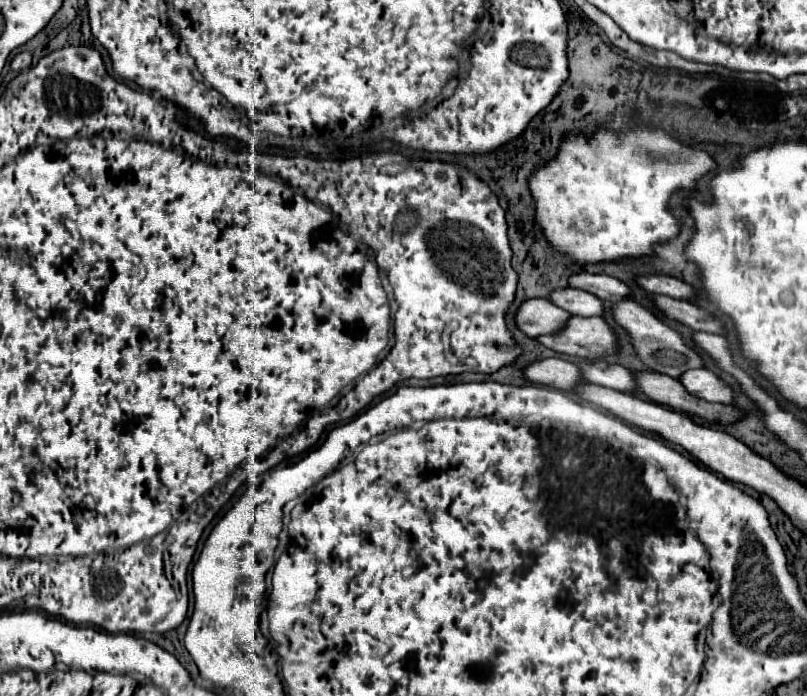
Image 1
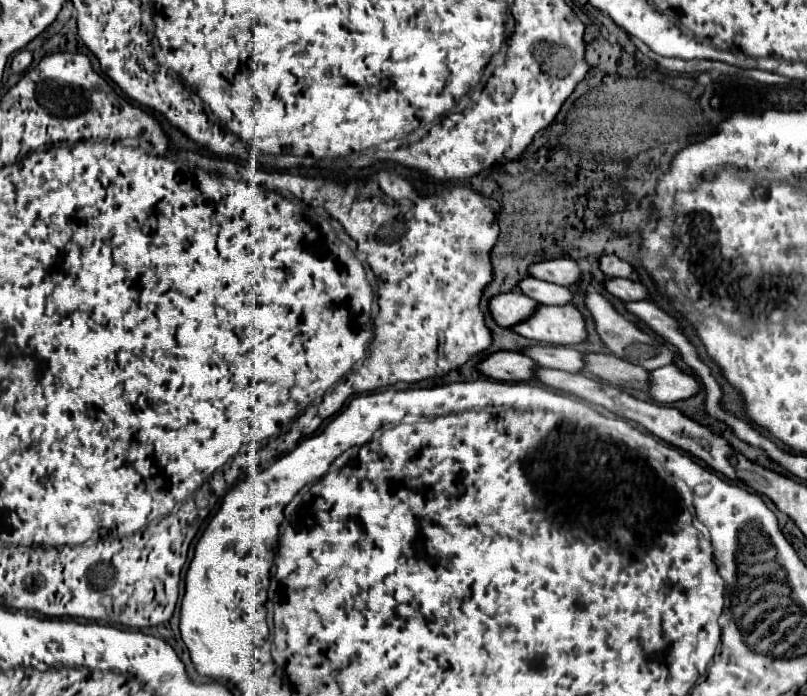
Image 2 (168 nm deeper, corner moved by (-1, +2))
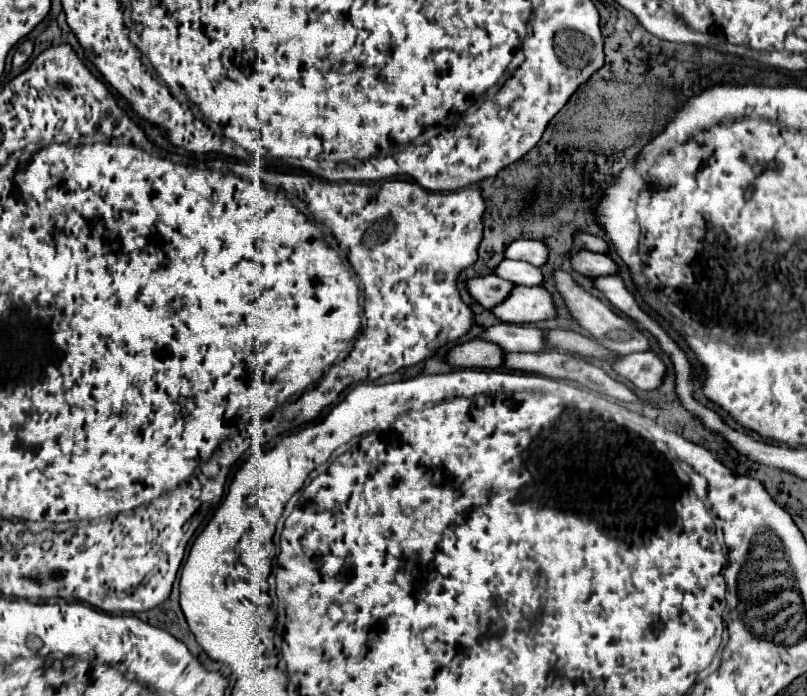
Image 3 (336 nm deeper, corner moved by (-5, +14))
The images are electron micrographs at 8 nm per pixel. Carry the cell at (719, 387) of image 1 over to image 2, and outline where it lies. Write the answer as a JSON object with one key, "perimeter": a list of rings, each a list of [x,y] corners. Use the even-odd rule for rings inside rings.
{"perimeter":[[[661,366],[649,372],[647,394],[655,402],[677,402],[697,394],[699,382],[691,374],[683,374],[677,366]]]}

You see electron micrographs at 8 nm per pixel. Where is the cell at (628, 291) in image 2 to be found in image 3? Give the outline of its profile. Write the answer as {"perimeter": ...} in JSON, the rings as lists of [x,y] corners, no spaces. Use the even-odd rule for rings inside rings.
{"perimeter":[[[579,250],[571,256],[573,268],[589,278],[599,278],[599,276],[617,276],[619,266],[607,256],[607,254],[595,254],[589,250]]]}

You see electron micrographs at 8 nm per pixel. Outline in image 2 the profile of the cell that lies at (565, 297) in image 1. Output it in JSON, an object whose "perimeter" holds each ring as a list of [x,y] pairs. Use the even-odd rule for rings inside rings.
{"perimeter":[[[527,276],[517,282],[519,292],[533,298],[539,304],[569,304],[571,292],[565,286],[557,286],[545,280],[537,280],[533,276]]]}

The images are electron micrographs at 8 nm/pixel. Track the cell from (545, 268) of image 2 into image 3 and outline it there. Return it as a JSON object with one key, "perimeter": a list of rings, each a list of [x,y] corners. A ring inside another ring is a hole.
{"perimeter":[[[515,240],[513,244],[509,244],[505,256],[511,260],[529,262],[533,266],[545,266],[549,258],[549,248],[539,240]]]}

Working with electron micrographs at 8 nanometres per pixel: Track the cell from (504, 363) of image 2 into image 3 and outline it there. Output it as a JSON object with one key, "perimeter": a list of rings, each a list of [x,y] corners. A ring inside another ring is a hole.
{"perimeter":[[[471,340],[455,346],[447,354],[447,362],[459,368],[501,368],[505,354],[497,344],[487,340]]]}

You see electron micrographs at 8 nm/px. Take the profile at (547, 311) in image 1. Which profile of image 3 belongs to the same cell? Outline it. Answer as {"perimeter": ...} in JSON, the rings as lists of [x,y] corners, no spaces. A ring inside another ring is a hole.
{"perimeter":[[[491,274],[491,276],[483,276],[483,278],[475,278],[467,282],[469,286],[469,294],[485,308],[495,308],[495,304],[501,304],[503,300],[507,300],[505,296],[511,294],[511,288],[515,284]]]}

